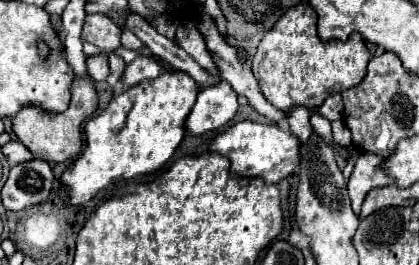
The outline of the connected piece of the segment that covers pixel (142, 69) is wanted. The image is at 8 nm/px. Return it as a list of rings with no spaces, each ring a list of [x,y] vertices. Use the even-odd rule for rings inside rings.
[[[144,55],[144,57],[138,57],[126,65],[120,81],[124,83],[124,89],[128,89],[132,85],[138,85],[144,79],[154,79],[164,71],[166,71],[166,67],[158,61],[156,55]]]

